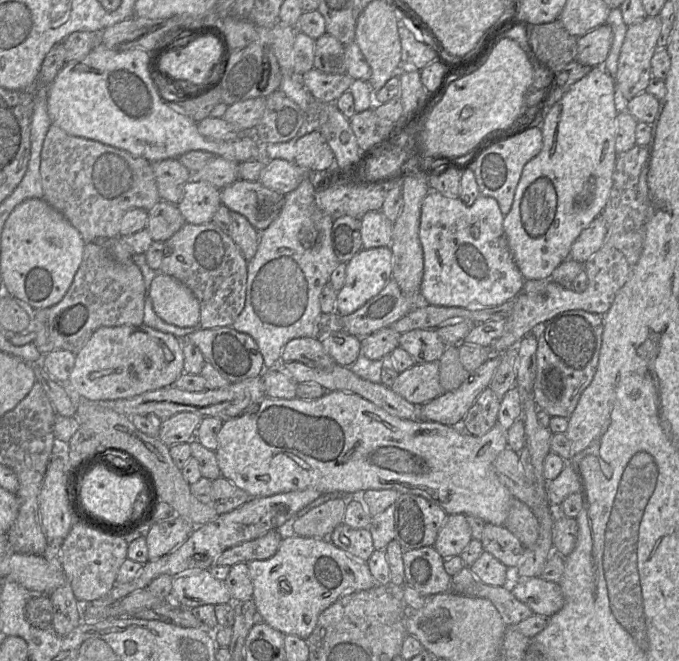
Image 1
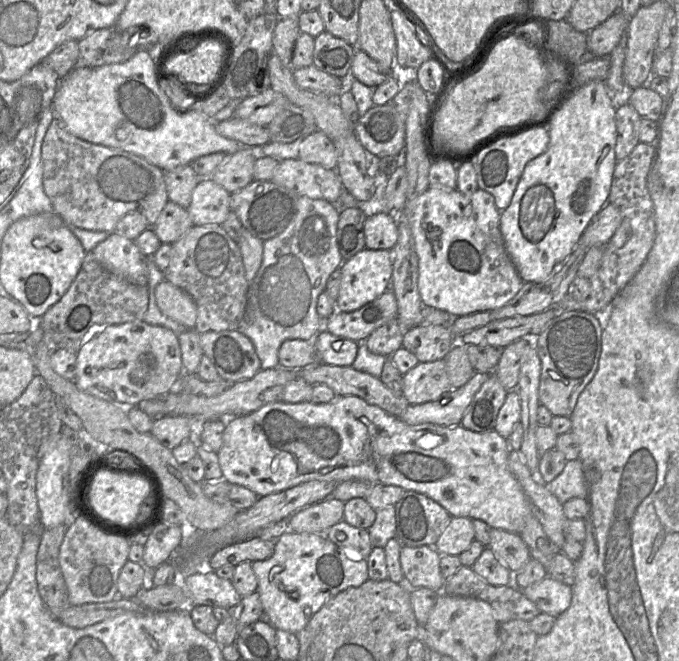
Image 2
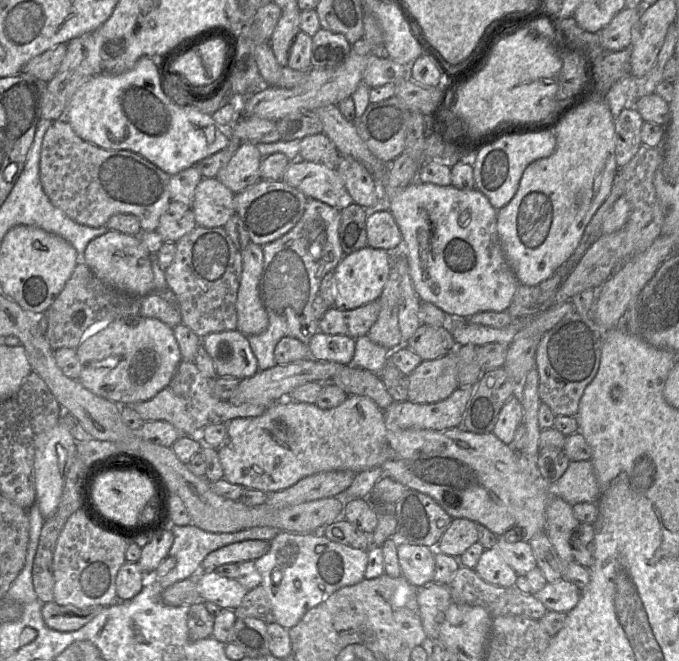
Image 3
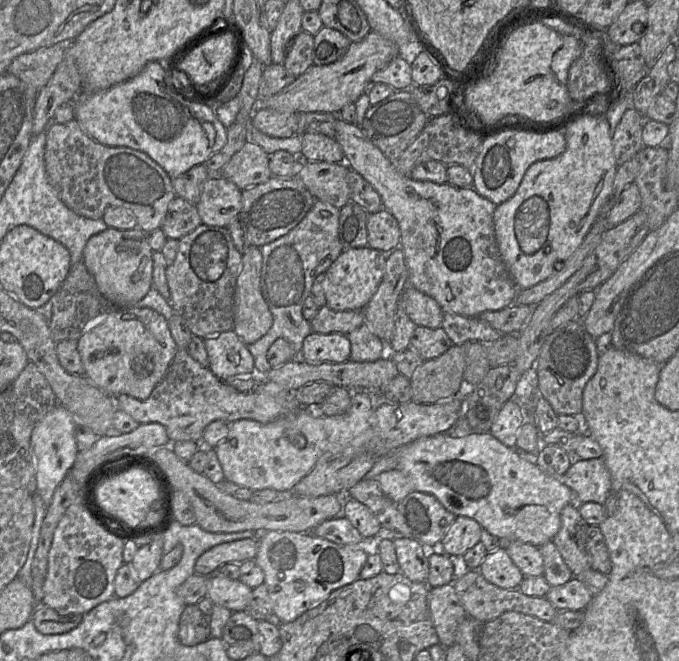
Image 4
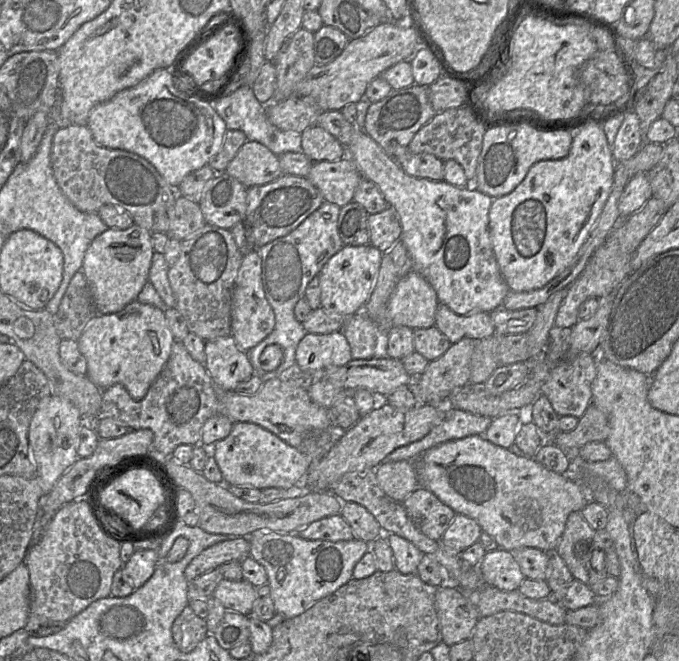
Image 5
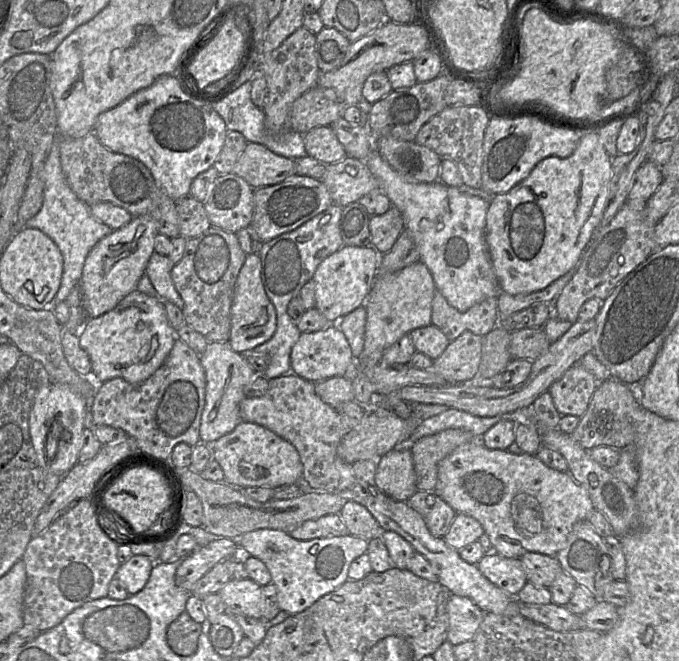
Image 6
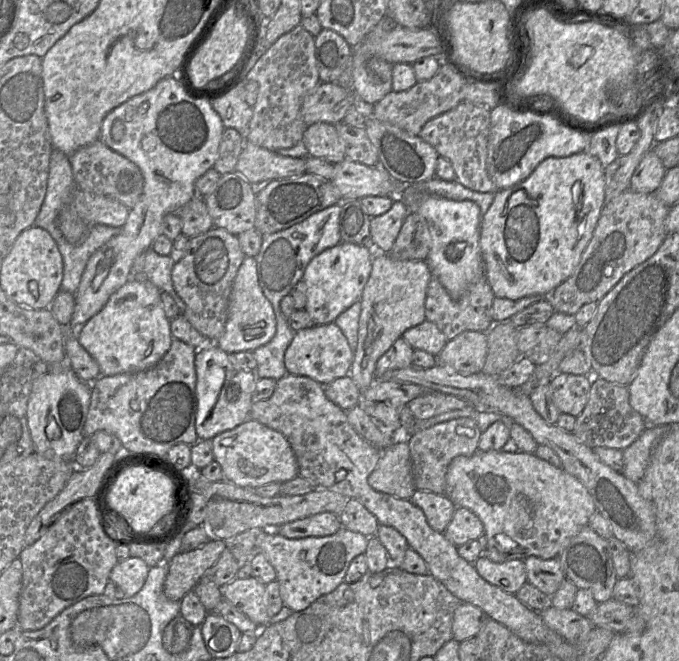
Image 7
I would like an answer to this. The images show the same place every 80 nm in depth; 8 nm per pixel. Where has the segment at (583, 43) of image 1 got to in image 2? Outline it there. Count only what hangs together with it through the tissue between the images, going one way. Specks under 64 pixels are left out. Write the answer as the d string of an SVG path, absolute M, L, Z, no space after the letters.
M619 10L602 24L588 32L588 50L595 56L608 57L620 42L623 34L627 34L629 18Z

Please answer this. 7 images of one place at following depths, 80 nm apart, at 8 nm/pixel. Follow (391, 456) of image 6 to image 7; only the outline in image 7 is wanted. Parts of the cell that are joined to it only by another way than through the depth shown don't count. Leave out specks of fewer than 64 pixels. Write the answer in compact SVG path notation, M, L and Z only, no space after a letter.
M405 438L395 439L382 451L376 468L368 478L377 492L410 500L416 487L412 472L410 447Z

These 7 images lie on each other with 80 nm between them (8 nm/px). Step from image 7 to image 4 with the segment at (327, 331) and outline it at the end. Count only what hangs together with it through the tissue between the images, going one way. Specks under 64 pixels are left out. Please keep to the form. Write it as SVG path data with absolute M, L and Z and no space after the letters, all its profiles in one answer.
M311 333L303 342L300 358L311 365L325 362L344 363L350 360L351 343L346 335L338 333Z

